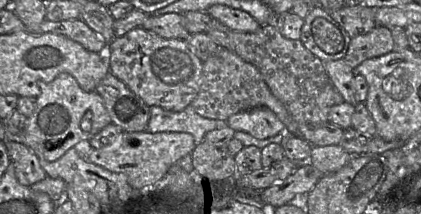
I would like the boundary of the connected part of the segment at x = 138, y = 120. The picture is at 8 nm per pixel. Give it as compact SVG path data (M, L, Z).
M111 72L98 83L95 91L103 99L105 108L111 118L111 123L119 126L123 132L146 131L150 119L149 106Z

